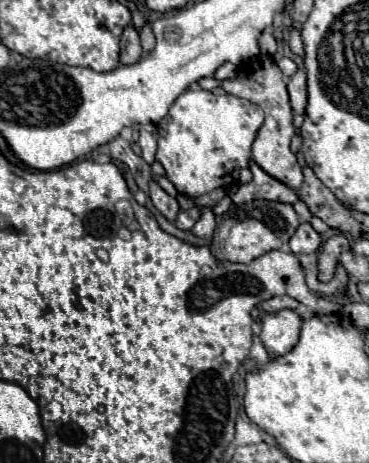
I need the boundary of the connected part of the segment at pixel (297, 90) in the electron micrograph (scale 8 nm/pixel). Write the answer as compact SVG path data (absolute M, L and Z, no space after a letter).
M299 69L299 71L289 79L287 89L289 89L289 101L291 101L293 113L303 115L303 111L305 111L305 101L307 101L307 79L305 79L305 71Z

